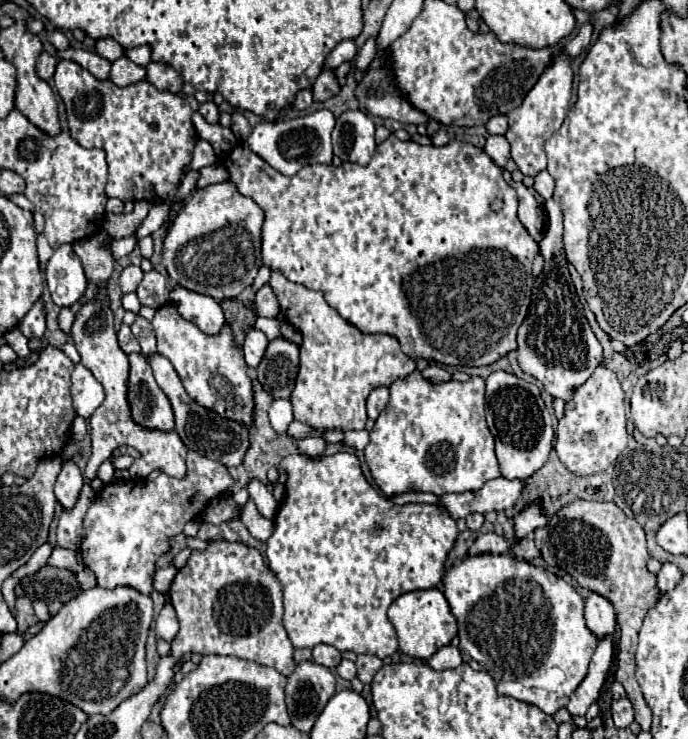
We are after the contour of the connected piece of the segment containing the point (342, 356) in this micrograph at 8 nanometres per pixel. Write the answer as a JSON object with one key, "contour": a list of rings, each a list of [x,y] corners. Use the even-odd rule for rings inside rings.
{"contour":[[[279,270],[271,272],[269,286],[279,298],[279,306],[287,322],[297,328],[303,336],[301,342],[301,368],[297,374],[297,382],[291,394],[295,420],[313,426],[313,428],[343,428],[343,430],[363,430],[367,422],[365,400],[369,392],[377,386],[391,386],[397,378],[405,378],[415,370],[415,362],[401,350],[399,342],[389,334],[363,334],[353,324],[343,320],[337,310],[333,310],[321,292],[309,290],[303,284],[289,282]]]}

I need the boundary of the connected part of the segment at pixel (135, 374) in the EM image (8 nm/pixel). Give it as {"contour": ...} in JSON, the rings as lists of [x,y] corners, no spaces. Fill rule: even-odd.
{"contour":[[[129,354],[129,366],[131,370],[127,380],[127,398],[131,418],[147,430],[171,432],[175,428],[171,402],[157,386],[151,366],[141,354]]]}

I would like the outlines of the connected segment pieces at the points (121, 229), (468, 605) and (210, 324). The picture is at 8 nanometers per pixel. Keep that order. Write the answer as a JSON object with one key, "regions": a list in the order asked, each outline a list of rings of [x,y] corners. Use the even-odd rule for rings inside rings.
{"regions":[[[[135,202],[135,210],[131,214],[107,214],[105,216],[105,232],[109,236],[117,236],[117,238],[127,238],[127,236],[133,236],[139,222],[147,216],[147,210],[149,210],[149,204],[147,202]]],[[[479,554],[479,556],[467,556],[461,560],[461,564],[457,566],[451,566],[445,574],[445,580],[443,580],[443,594],[451,606],[451,612],[453,616],[457,618],[459,622],[459,650],[463,654],[467,654],[469,658],[473,658],[475,662],[479,662],[487,672],[493,672],[493,676],[497,680],[511,680],[513,682],[513,696],[517,700],[523,700],[523,702],[529,702],[537,708],[541,708],[545,714],[555,714],[559,708],[565,708],[571,694],[575,692],[575,688],[581,684],[581,680],[585,678],[587,674],[587,666],[589,666],[589,660],[597,648],[597,636],[585,626],[585,620],[583,620],[583,598],[577,594],[577,590],[567,584],[563,578],[547,572],[545,568],[541,566],[533,566],[525,560],[519,560],[519,558],[513,558],[509,554],[499,554],[499,556],[493,556],[493,554]]],[[[171,286],[169,300],[185,320],[193,322],[205,334],[217,334],[225,324],[219,302],[205,294],[193,294],[193,290],[185,290],[183,286]]]]}

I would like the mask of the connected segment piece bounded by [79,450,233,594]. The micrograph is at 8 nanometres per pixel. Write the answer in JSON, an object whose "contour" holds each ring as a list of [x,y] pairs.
{"contour":[[[189,450],[187,456],[187,478],[177,480],[167,474],[159,474],[157,480],[127,480],[125,484],[105,484],[103,490],[97,494],[95,502],[89,506],[83,518],[83,542],[81,542],[81,556],[87,568],[91,568],[97,576],[97,584],[103,588],[113,590],[115,586],[131,586],[143,594],[151,594],[151,574],[155,570],[155,562],[161,554],[169,550],[169,538],[177,536],[185,522],[197,518],[219,494],[229,492],[231,476],[221,462],[213,462],[197,452]]]}

